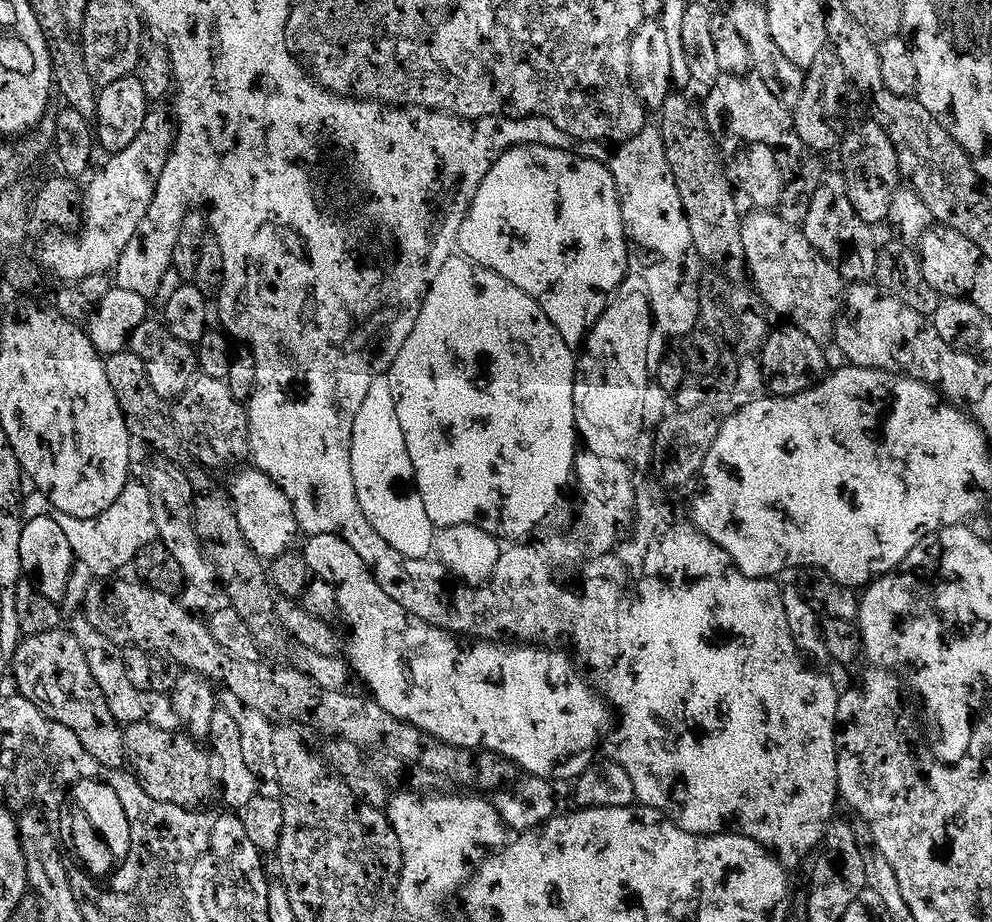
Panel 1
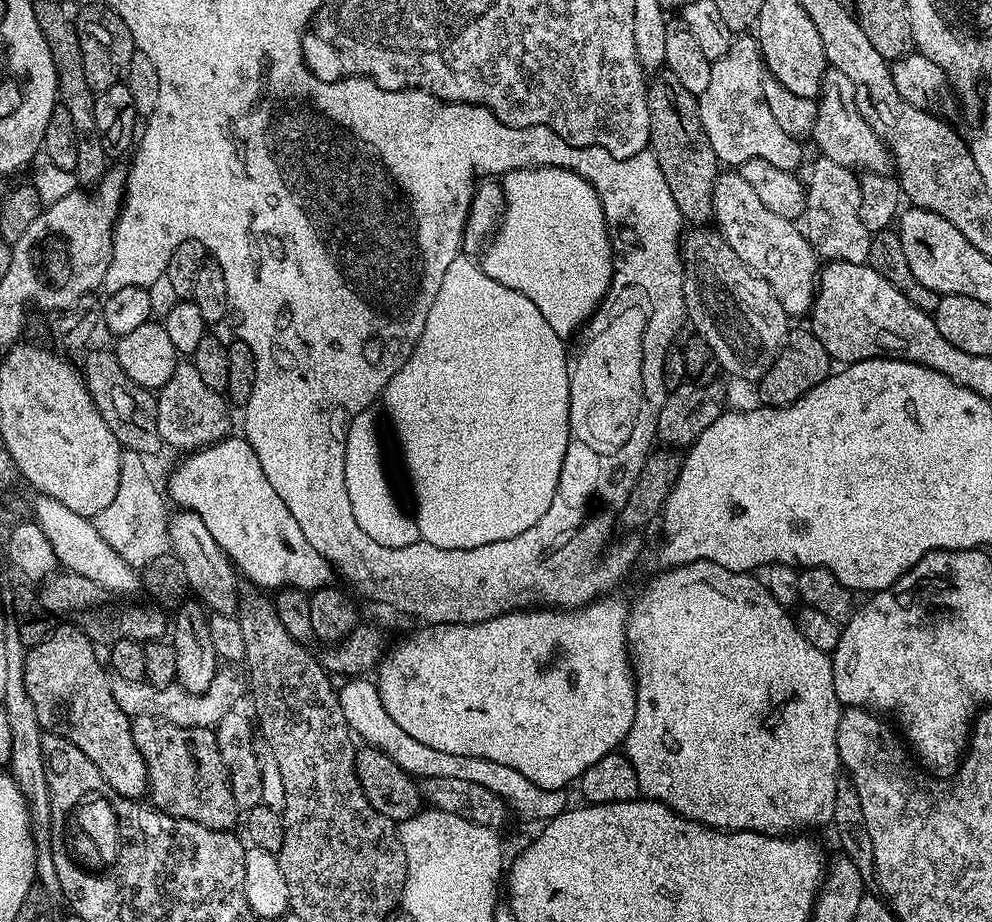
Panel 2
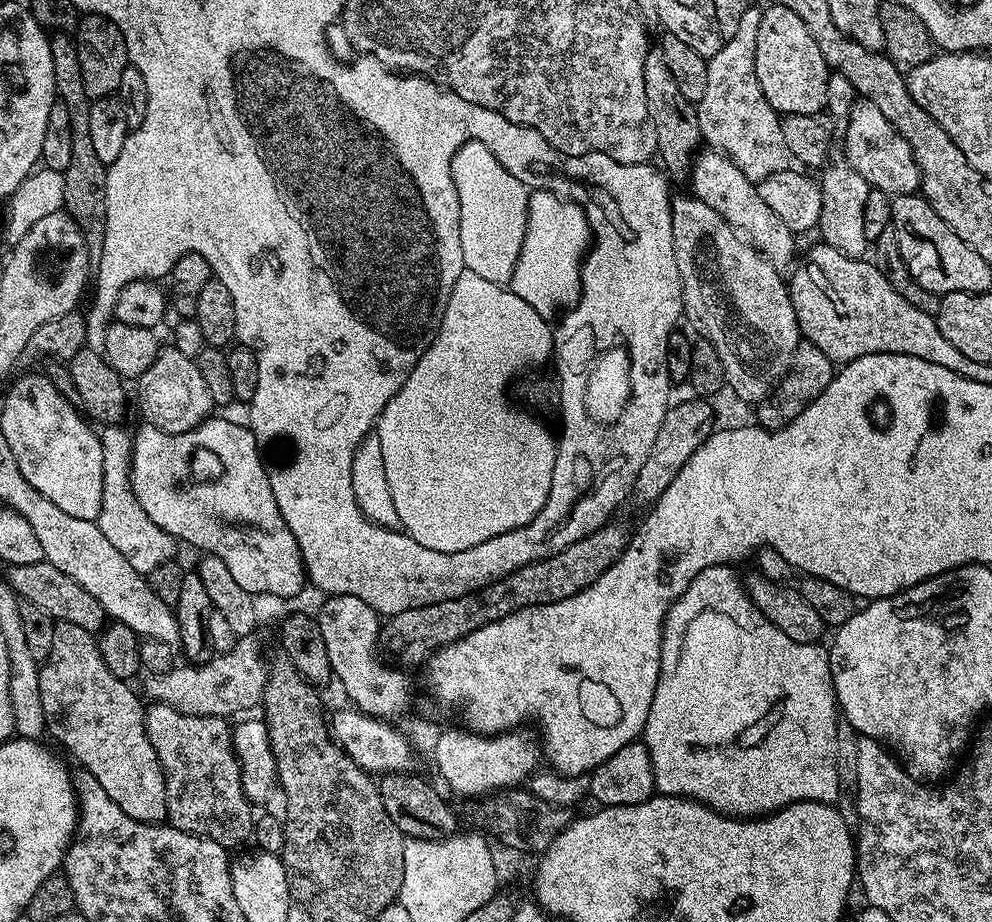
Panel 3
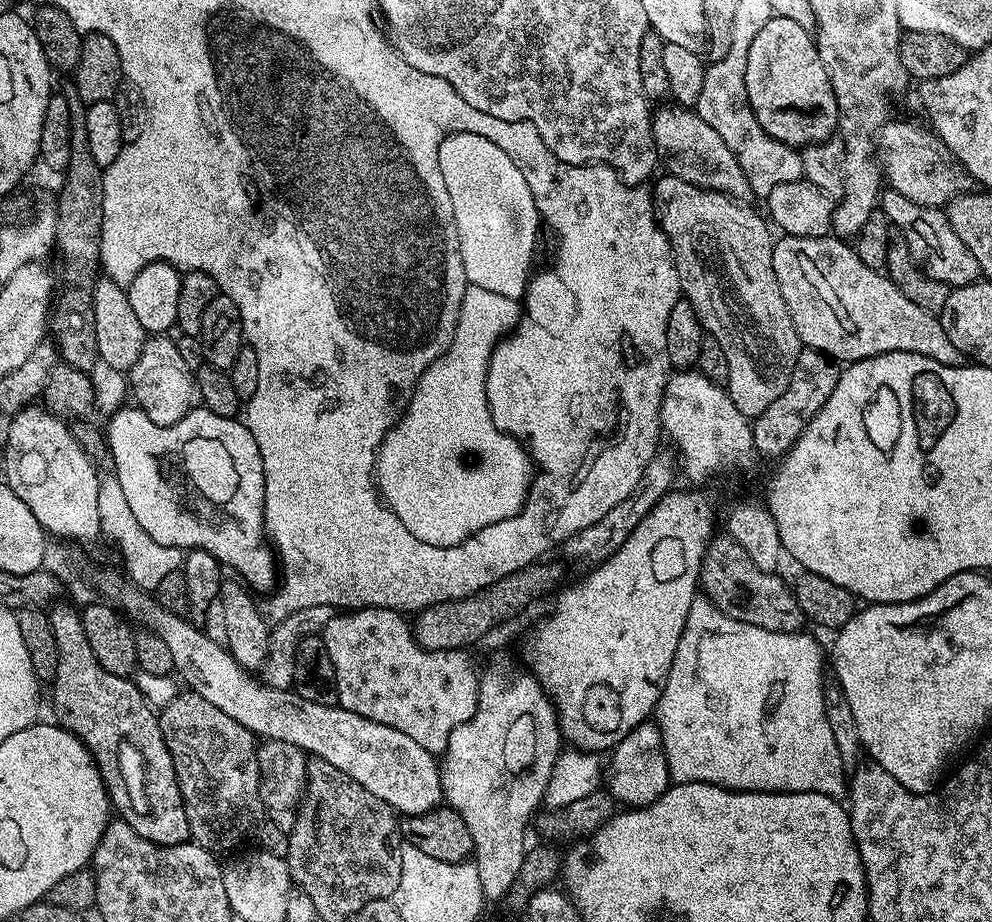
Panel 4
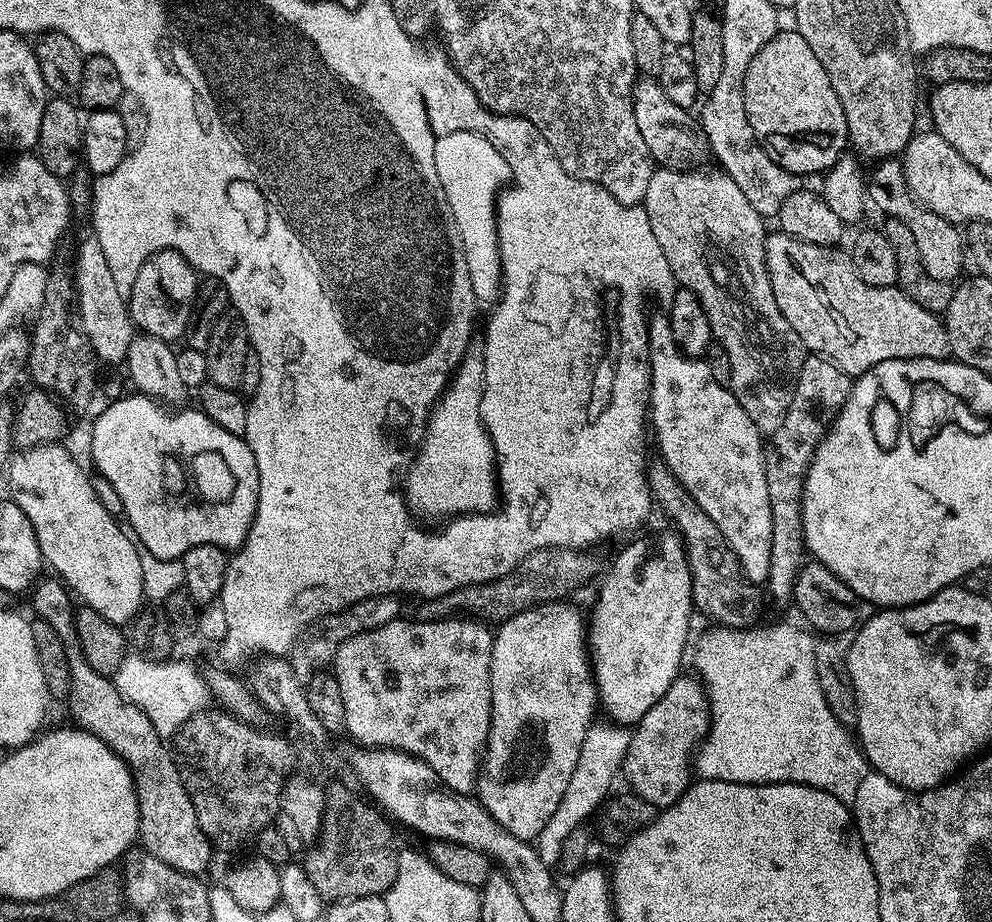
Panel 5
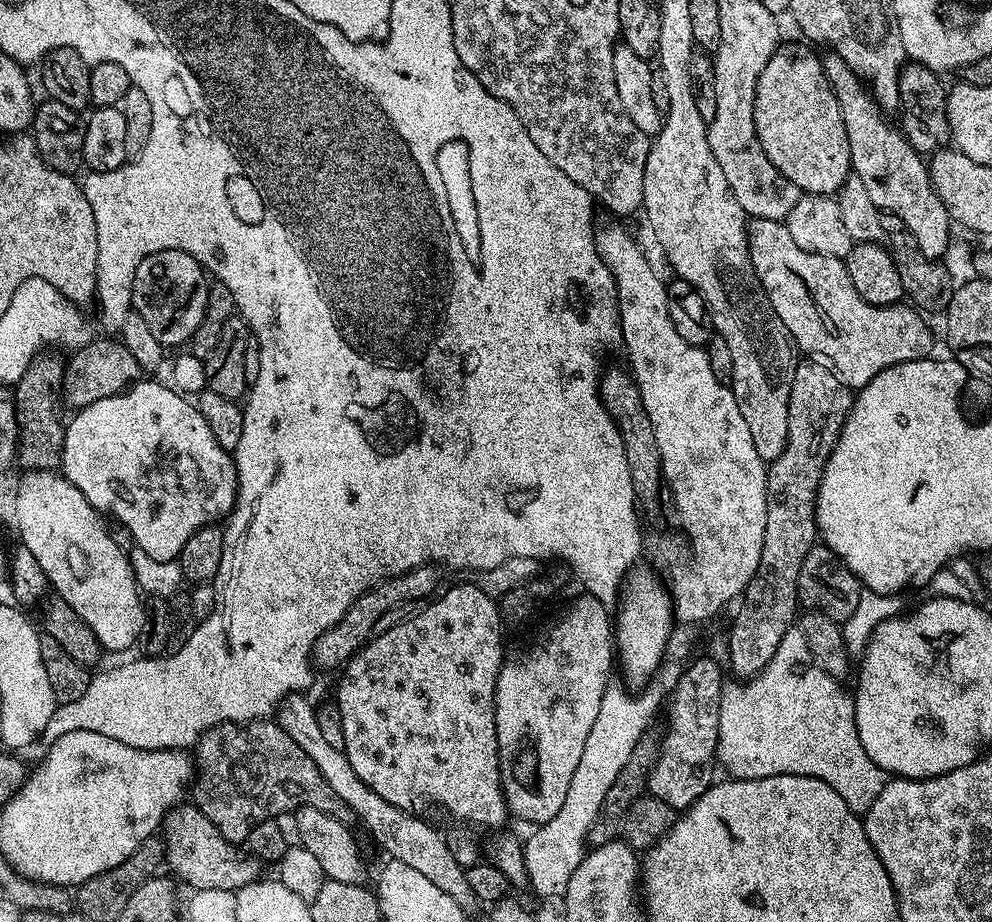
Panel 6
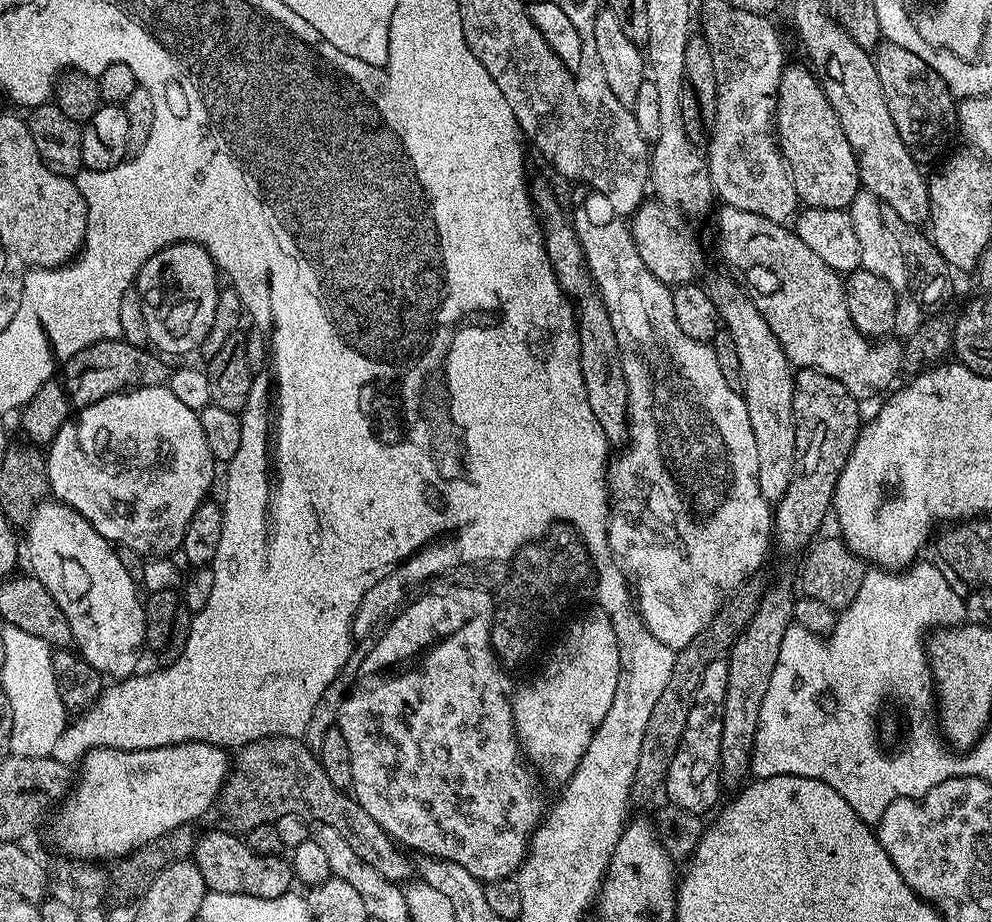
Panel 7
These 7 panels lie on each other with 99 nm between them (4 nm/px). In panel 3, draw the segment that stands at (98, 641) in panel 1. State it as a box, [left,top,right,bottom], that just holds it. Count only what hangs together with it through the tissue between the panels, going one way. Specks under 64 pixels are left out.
[143,635,270,718]

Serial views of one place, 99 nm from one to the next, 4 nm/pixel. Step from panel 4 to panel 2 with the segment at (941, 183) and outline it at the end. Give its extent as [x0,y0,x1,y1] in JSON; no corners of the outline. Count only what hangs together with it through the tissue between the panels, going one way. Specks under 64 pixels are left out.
[811,67,894,174]

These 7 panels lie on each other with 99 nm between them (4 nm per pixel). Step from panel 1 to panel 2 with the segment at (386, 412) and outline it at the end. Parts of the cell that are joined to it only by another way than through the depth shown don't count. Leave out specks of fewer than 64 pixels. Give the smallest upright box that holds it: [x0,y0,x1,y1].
[346,411,420,546]

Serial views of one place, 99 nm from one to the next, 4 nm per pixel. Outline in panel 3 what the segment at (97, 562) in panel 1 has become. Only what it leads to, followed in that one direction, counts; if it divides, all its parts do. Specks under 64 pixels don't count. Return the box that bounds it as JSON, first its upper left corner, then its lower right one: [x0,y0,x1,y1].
[98,423,177,574]

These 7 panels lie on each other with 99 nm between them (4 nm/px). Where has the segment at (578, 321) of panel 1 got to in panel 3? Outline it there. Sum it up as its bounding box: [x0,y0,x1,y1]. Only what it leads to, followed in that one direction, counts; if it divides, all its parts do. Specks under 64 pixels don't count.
[510,191,592,318]

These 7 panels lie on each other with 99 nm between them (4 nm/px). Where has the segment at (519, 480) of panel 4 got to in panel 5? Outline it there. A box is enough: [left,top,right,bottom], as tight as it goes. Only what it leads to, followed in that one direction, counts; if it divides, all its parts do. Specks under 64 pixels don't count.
[403,355,497,518]

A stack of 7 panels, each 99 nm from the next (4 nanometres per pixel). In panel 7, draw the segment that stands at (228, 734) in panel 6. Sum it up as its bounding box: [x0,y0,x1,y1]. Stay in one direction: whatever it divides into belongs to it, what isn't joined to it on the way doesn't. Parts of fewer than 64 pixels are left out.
[218,736,414,882]

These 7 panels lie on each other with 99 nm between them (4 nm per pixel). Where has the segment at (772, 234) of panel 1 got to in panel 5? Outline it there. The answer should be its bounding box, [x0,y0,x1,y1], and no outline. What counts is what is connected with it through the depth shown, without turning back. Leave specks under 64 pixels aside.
[632,74,709,169]

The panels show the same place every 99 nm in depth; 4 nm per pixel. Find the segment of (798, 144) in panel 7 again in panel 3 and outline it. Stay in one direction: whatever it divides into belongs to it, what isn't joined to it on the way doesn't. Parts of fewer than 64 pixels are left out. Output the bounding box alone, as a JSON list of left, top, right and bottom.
[754,2,830,117]

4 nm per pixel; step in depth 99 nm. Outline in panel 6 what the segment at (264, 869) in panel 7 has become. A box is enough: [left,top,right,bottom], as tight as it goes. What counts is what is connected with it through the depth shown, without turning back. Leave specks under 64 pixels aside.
[163,802,257,892]

